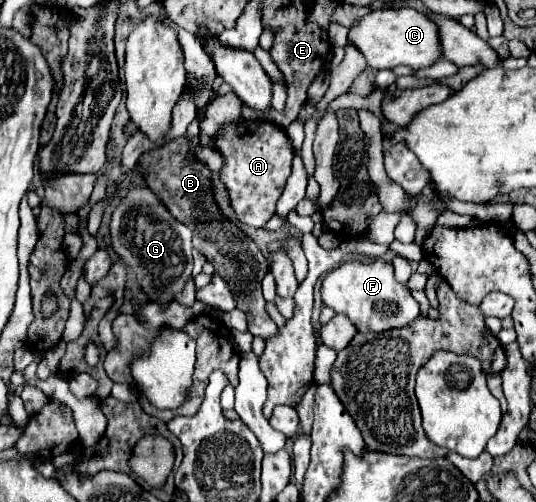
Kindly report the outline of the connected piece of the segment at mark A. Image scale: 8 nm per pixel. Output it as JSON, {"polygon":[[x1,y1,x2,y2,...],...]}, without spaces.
{"polygon":[[239,122,217,132,217,150,225,156,221,180,229,190,231,204,241,222,263,228,275,214,275,204,283,192,283,184,291,174,293,150,283,130,269,122]]}

